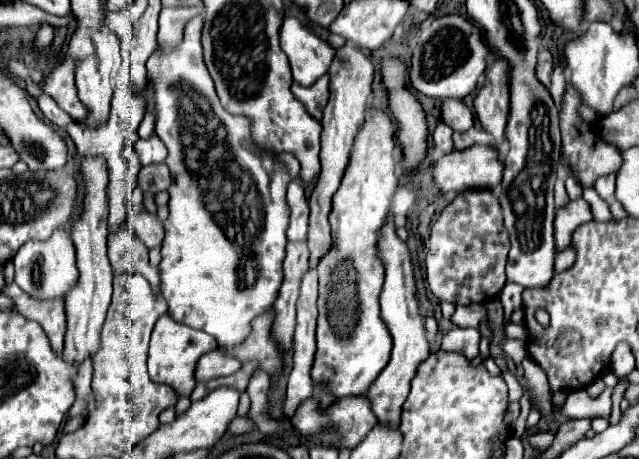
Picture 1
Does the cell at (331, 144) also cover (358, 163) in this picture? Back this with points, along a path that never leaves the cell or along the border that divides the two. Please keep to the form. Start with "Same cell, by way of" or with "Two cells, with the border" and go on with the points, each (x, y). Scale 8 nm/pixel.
Two cells, with the border (332, 238), (331, 227), (328, 221), (332, 197), (339, 189), (344, 169), (347, 167), (350, 158), (355, 136), (364, 119)

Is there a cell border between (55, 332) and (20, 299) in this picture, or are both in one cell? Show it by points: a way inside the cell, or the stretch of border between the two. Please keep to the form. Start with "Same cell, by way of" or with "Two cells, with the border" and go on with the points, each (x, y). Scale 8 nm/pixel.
Same cell, by way of (38, 314)

